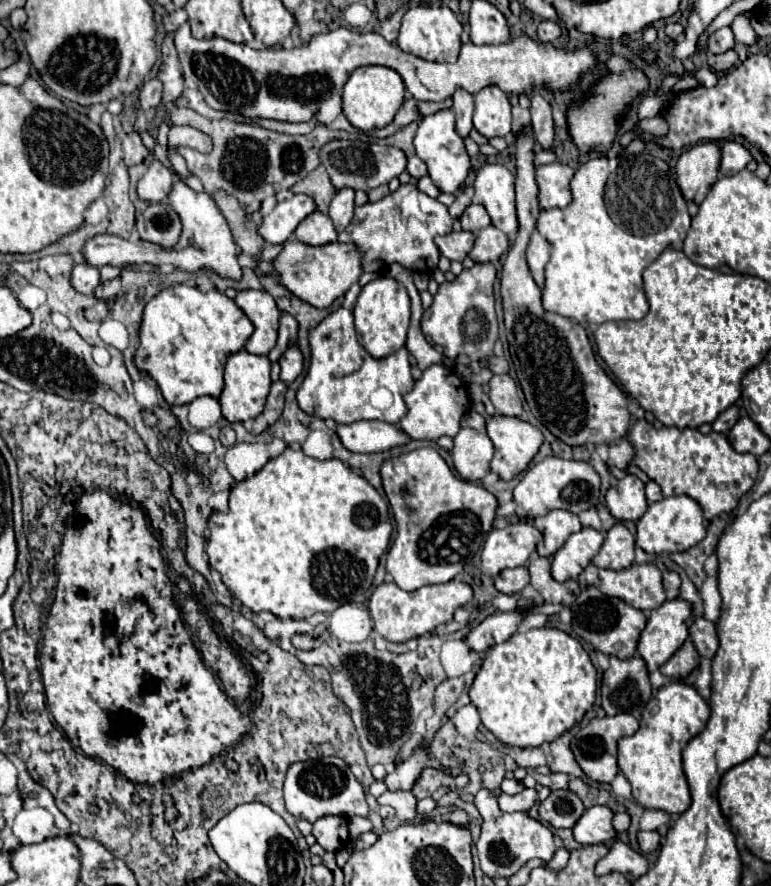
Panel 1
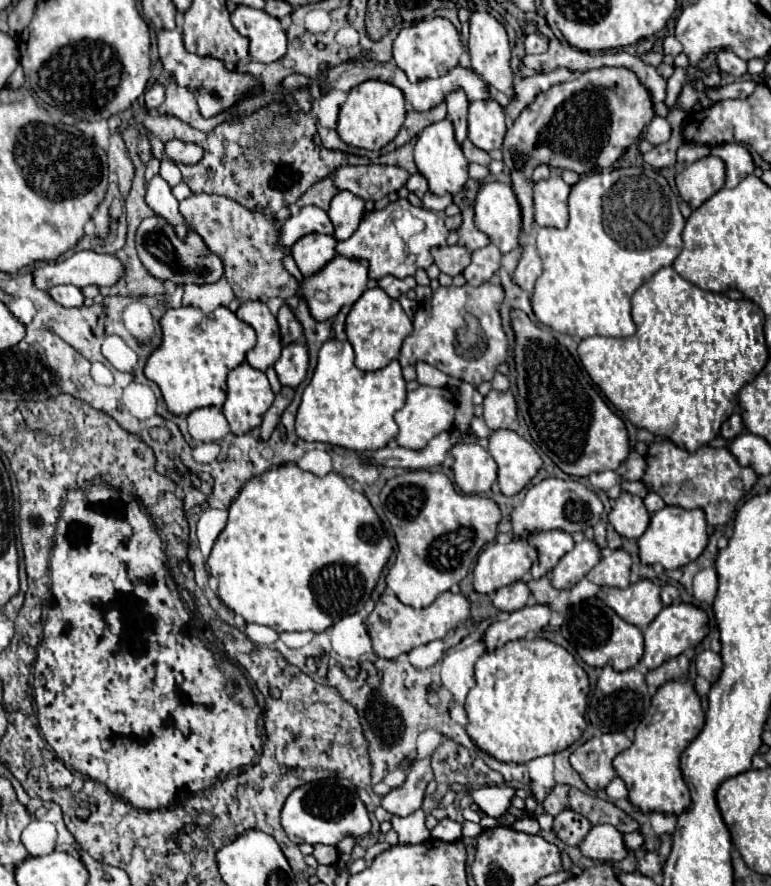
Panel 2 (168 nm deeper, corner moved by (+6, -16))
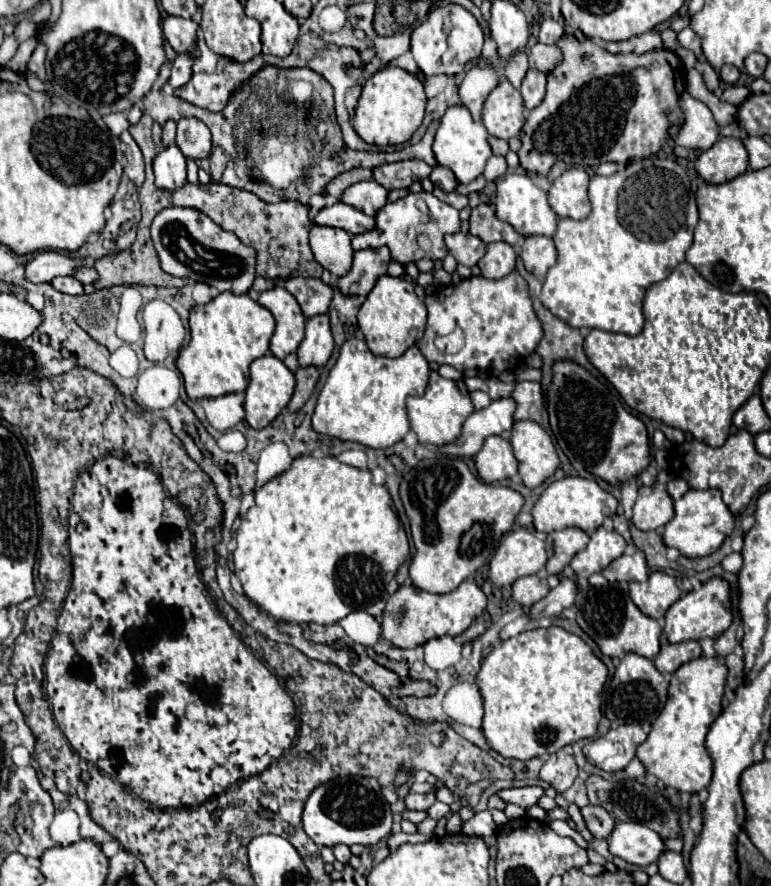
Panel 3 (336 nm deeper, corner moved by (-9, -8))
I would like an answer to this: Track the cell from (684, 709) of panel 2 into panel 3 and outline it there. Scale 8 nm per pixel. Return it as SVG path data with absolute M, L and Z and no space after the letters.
M700 656L682 664L672 680L668 690L668 702L648 738L636 748L636 756L646 766L646 772L660 778L666 786L672 786L680 792L700 792L710 784L712 778L712 756L706 750L706 734L710 724L722 712L722 694L726 688L726 668L720 658Z

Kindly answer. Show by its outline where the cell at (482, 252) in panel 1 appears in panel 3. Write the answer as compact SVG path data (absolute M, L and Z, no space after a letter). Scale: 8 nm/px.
M492 242L486 250L486 254L480 258L478 268L482 270L484 278L504 278L508 276L516 266L516 252L506 242Z

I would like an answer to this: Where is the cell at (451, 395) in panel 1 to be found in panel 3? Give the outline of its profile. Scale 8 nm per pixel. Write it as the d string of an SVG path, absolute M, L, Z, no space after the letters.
M432 372L430 384L424 396L408 398L406 404L408 404L408 418L412 424L412 430L416 432L420 444L432 444L432 446L444 446L444 444L456 442L460 438L464 420L474 412L474 406L470 402L464 382L446 380L438 372Z

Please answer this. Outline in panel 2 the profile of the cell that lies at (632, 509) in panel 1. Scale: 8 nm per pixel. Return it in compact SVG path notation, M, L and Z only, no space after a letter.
M621 492L607 520L623 538L639 538L649 526L649 512L639 496Z

